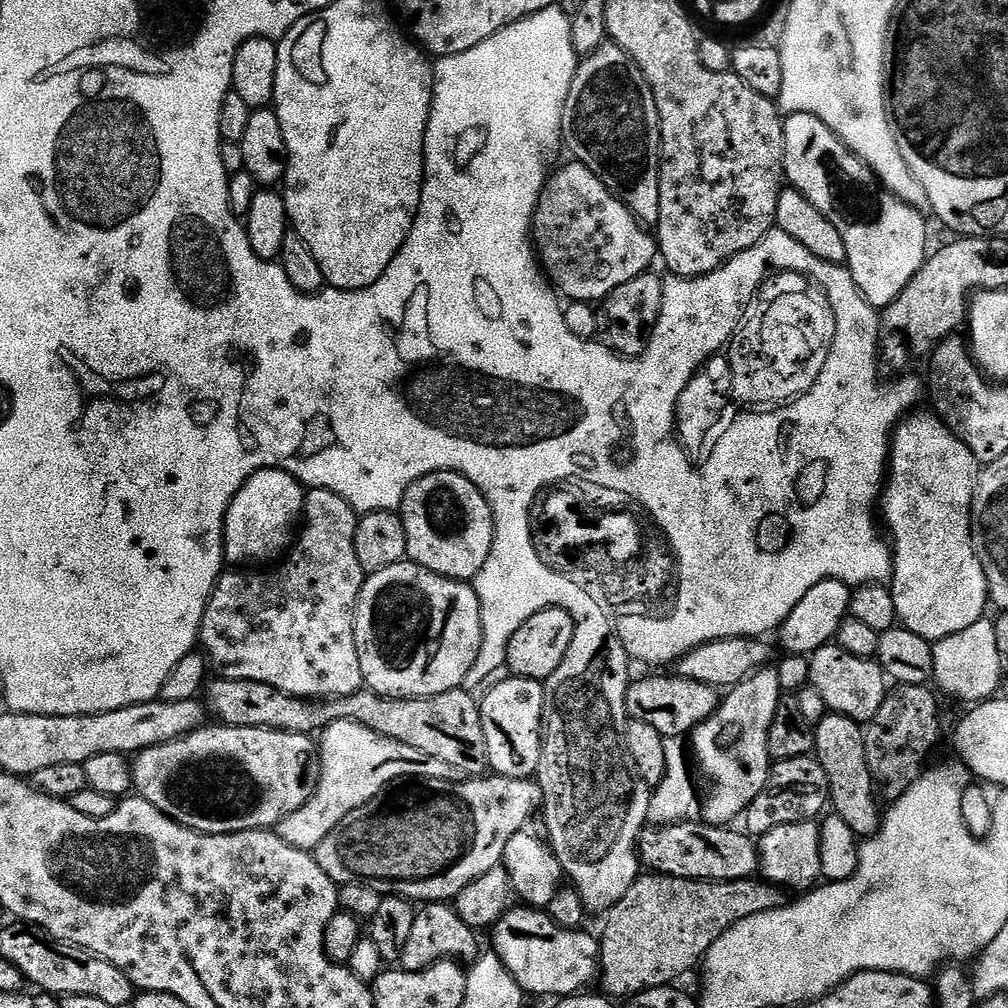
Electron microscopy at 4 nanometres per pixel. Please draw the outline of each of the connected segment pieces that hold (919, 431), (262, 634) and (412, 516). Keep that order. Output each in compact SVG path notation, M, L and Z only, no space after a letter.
M917 411L915 414L905 416L897 424L896 431L892 433L892 446L888 453L888 470L886 479L882 485L882 499L879 501L878 508L881 513L884 511L882 524L886 529L887 535L890 537L890 547L893 551L890 587L892 597L894 598L894 606L896 607L897 621L903 627L909 628L914 634L918 634L930 642L935 642L947 636L958 634L967 628L977 627L983 621L980 619L984 616L984 607L989 607L990 604L986 574L982 570L982 562L978 562L976 551L972 545L972 499L974 498L974 490L976 489L976 477L980 474L981 465L977 464L974 454L970 454L967 446L940 421L939 416L933 414L931 411L928 411L929 413L919 412Z
M309 488L304 497L304 515L302 524L304 533L295 537L290 549L288 561L281 568L273 572L248 572L252 570L224 570L216 579L216 585L212 591L212 597L204 611L204 617L200 623L199 647L202 649L211 671L222 680L249 680L250 682L262 682L266 686L274 686L274 690L285 692L288 696L297 696L303 700L337 700L343 696L349 696L361 691L365 687L362 678L362 666L358 662L356 653L356 603L360 597L360 591L364 585L366 574L358 562L358 554L354 550L354 534L356 533L356 521L358 513L338 494L334 494L325 488Z
M456 472L424 476L406 490L398 512L406 526L407 559L411 563L451 580L475 581L490 558L496 531L490 506L474 482Z

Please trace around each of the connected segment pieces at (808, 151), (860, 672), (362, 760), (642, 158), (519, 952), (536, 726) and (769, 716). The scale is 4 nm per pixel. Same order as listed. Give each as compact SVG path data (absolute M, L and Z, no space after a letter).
M793 112L784 120L784 175L787 183L797 188L832 223L834 230L842 234L848 255L846 267L868 305L877 310L890 306L924 265L924 247L928 244L925 213L884 191L875 174L830 131L826 122L814 118L814 114Z
M834 642L812 653L808 683L818 690L818 694L822 694L822 702L826 702L829 713L850 718L861 726L867 726L878 710L882 710L882 702L890 691L884 669L875 659L854 658Z
M353 720L334 722L318 736L320 749L320 784L313 791L312 797L294 814L290 814L276 825L277 836L303 852L312 852L346 814L358 810L366 802L377 799L383 788L391 786L395 780L405 776L412 780L417 776L420 780L440 780L436 782L456 782L462 773L450 762L442 762L438 758L430 758L430 754L422 754L414 746L406 746L402 742L394 742L394 738L380 736L374 730L362 726Z
M606 42L594 54L583 57L576 65L574 82L564 103L562 140L579 163L586 165L645 226L658 222L658 190L660 189L660 119L654 94L642 70L617 44Z
M513 906L493 924L491 951L504 963L506 970L518 982L526 994L563 998L585 991L588 983L597 979L601 971L601 941L594 935L587 936L584 930L573 930L558 925L547 911L527 906Z
M509 675L508 680L499 682L483 699L479 701L482 730L486 734L486 750L488 751L488 767L497 776L509 776L515 780L526 780L536 776L536 767L540 764L540 746L544 727L544 686L541 681Z
M769 666L755 672L750 678L743 680L737 688L731 689L728 696L719 701L716 713L706 722L702 722L690 734L690 752L700 763L702 771L708 775L708 780L712 783L712 789L708 792L708 797L703 797L702 808L704 804L703 819L709 824L717 826L728 826L747 813L750 802L762 794L766 786L768 776L772 772L774 759L771 750L768 748L769 732L773 725L777 723L777 712L779 710L782 693L778 674L775 667Z

